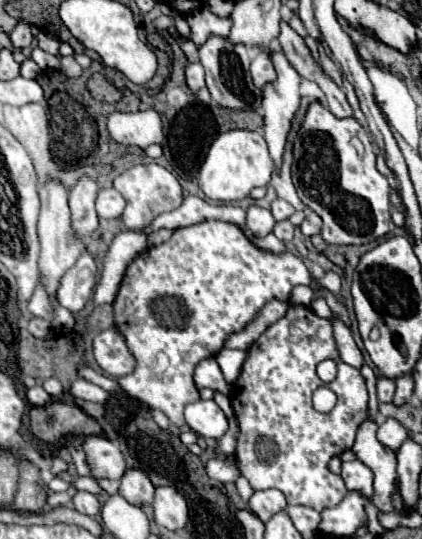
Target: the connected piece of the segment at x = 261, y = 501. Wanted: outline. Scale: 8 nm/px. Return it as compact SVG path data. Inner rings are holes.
M262 490L252 494L248 506L262 522L268 522L276 512L286 508L286 498L280 490Z

